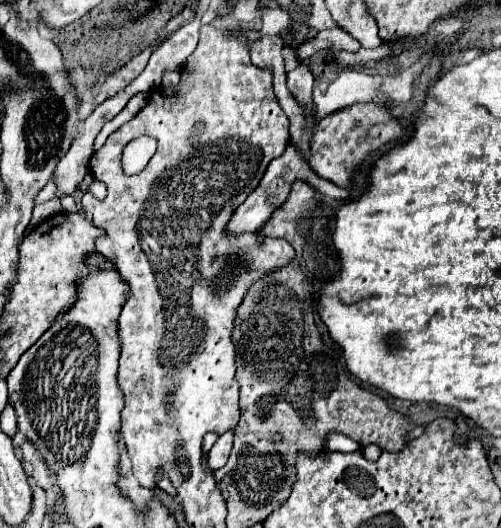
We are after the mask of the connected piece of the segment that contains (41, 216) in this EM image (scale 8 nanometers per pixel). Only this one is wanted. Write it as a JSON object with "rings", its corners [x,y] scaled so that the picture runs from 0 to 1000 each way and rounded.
{"rings":[[[116,373],[76,386],[66,396],[56,432],[68,436],[84,422],[84,417],[92,417],[92,413],[100,413],[100,409],[108,409],[120,402],[124,402],[124,392]]]}

